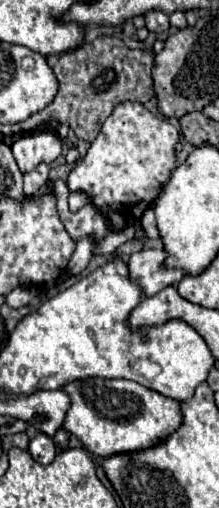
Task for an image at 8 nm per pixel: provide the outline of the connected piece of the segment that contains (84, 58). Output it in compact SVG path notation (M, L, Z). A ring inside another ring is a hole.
M101 36L89 44L79 46L77 50L65 52L61 54L57 66L53 68L57 72L59 92L53 104L49 104L49 108L31 116L31 124L41 126L51 120L57 120L61 124L69 124L79 140L93 142L103 122L117 104L125 100L137 100L145 104L147 100L153 98L155 92L151 66L153 56L149 52L131 50L125 46L123 40L113 36Z

